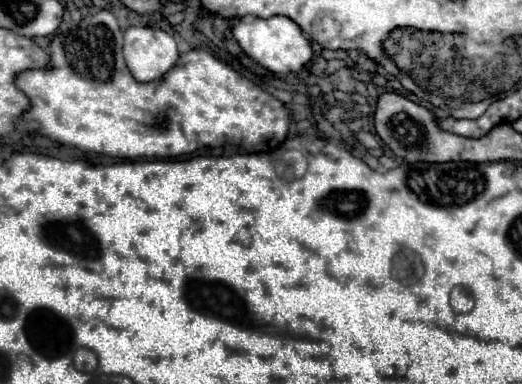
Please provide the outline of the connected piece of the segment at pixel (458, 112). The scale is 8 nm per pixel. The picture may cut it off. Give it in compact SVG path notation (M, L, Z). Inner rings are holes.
M479 102L479 104L469 104L465 108L455 108L451 114L455 118L479 118L483 112L485 112L485 106L483 102Z

